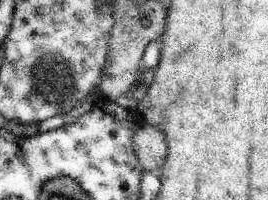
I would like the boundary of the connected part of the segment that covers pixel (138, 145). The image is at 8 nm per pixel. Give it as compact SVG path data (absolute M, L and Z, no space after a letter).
M143 125L133 137L133 152L137 155L143 172L157 172L167 158L167 144L162 131Z

